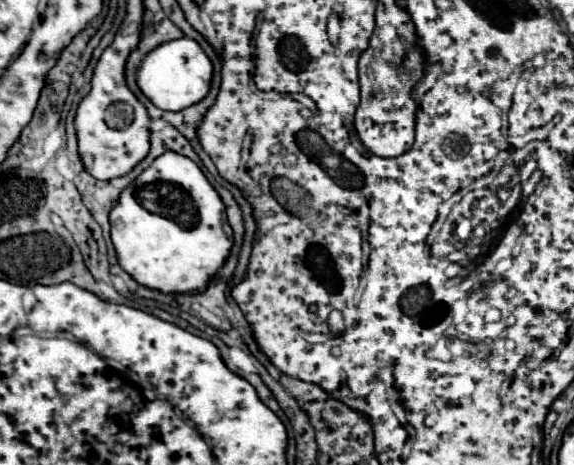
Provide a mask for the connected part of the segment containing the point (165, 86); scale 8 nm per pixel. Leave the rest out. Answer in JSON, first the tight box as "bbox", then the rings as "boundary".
{"bbox":[137,37,213,111],"boundary":[[[187,37],[169,41],[167,45],[159,45],[159,49],[153,49],[143,59],[143,65],[139,67],[137,73],[137,85],[143,91],[143,95],[165,111],[183,111],[203,101],[211,89],[211,79],[213,79],[213,65],[209,57],[195,41]]]}

